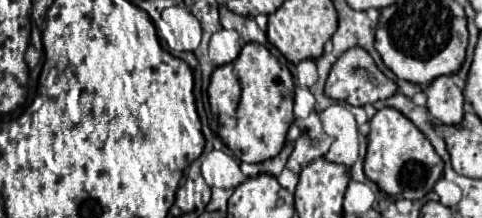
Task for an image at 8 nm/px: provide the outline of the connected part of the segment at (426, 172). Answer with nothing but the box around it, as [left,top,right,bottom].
[363,108,443,200]

